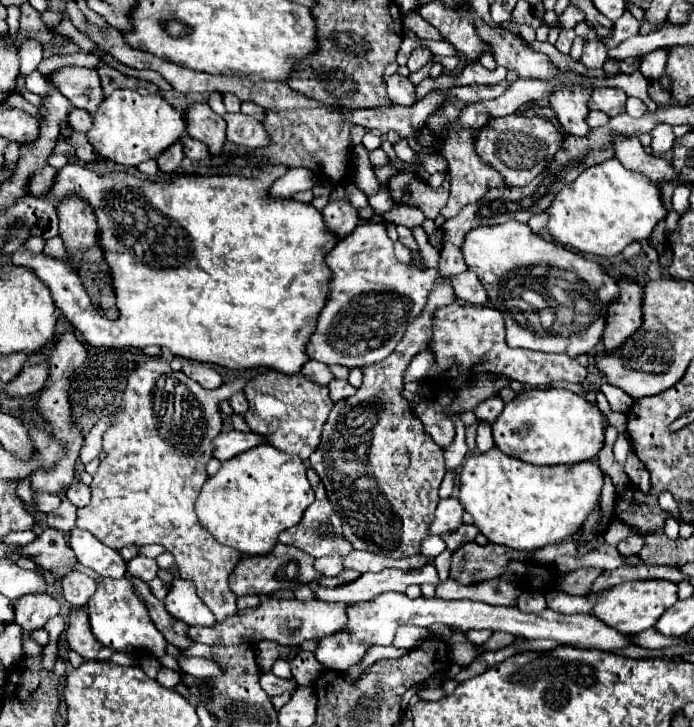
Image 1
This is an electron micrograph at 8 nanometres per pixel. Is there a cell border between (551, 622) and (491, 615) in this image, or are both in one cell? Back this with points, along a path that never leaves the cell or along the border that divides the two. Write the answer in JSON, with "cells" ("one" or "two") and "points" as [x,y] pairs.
{"cells":"one","points":[[522,626]]}

